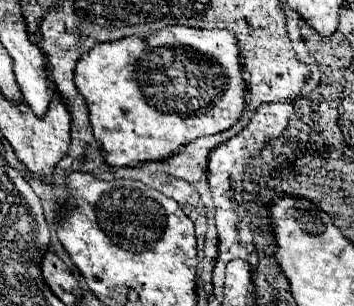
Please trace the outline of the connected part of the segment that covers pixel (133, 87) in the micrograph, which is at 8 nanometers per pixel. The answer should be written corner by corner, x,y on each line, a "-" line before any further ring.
167,26
167,28
155,32
147,38
129,36
129,38
123,38
123,40
107,42
103,46
93,46
89,52
85,52
81,56
81,60
77,60
75,86
87,102
89,120
91,120
91,126
93,126
95,140
99,142
101,152
105,154
103,160
113,168
131,166
131,164
135,164
135,158
171,158
181,146
193,142
195,138
217,134
217,132
223,132
229,126
233,126
239,120
241,110
245,106
245,82
241,78
241,58
239,58
237,40
231,32
225,32
225,30
199,30
199,28
185,28
185,26

